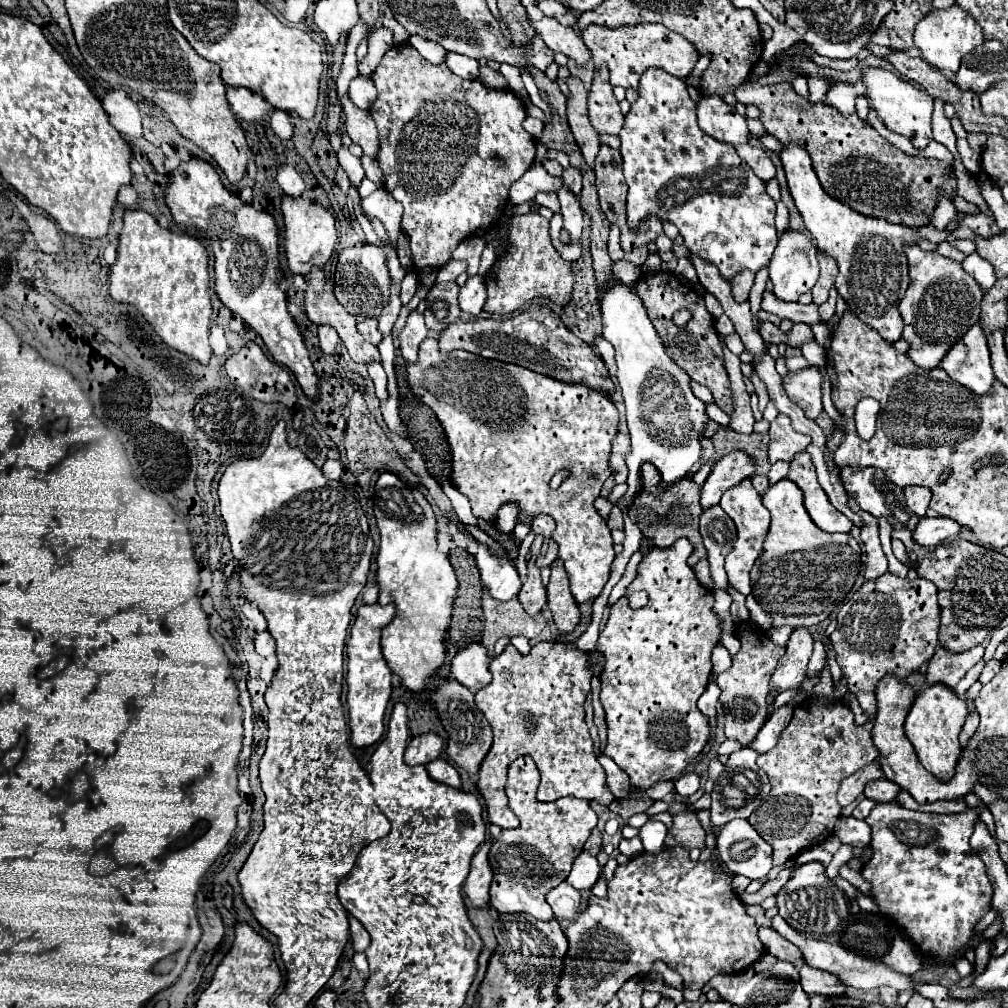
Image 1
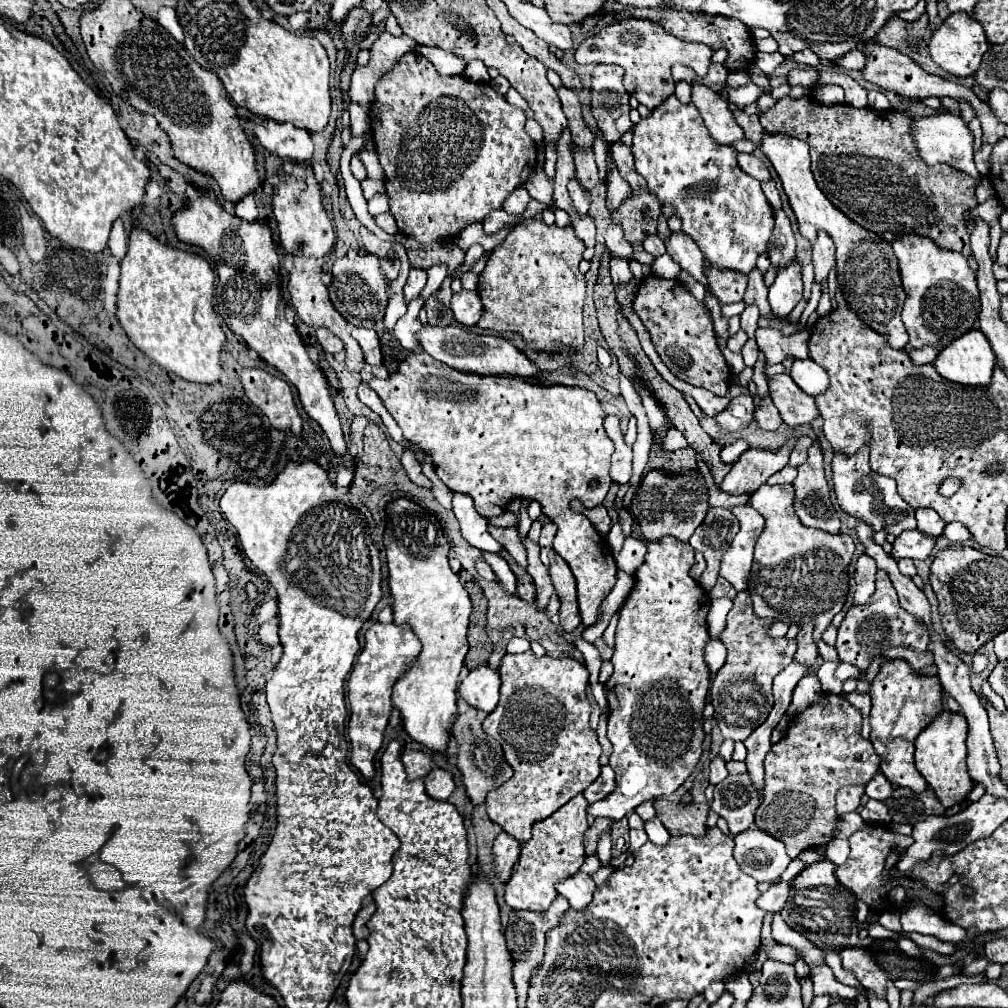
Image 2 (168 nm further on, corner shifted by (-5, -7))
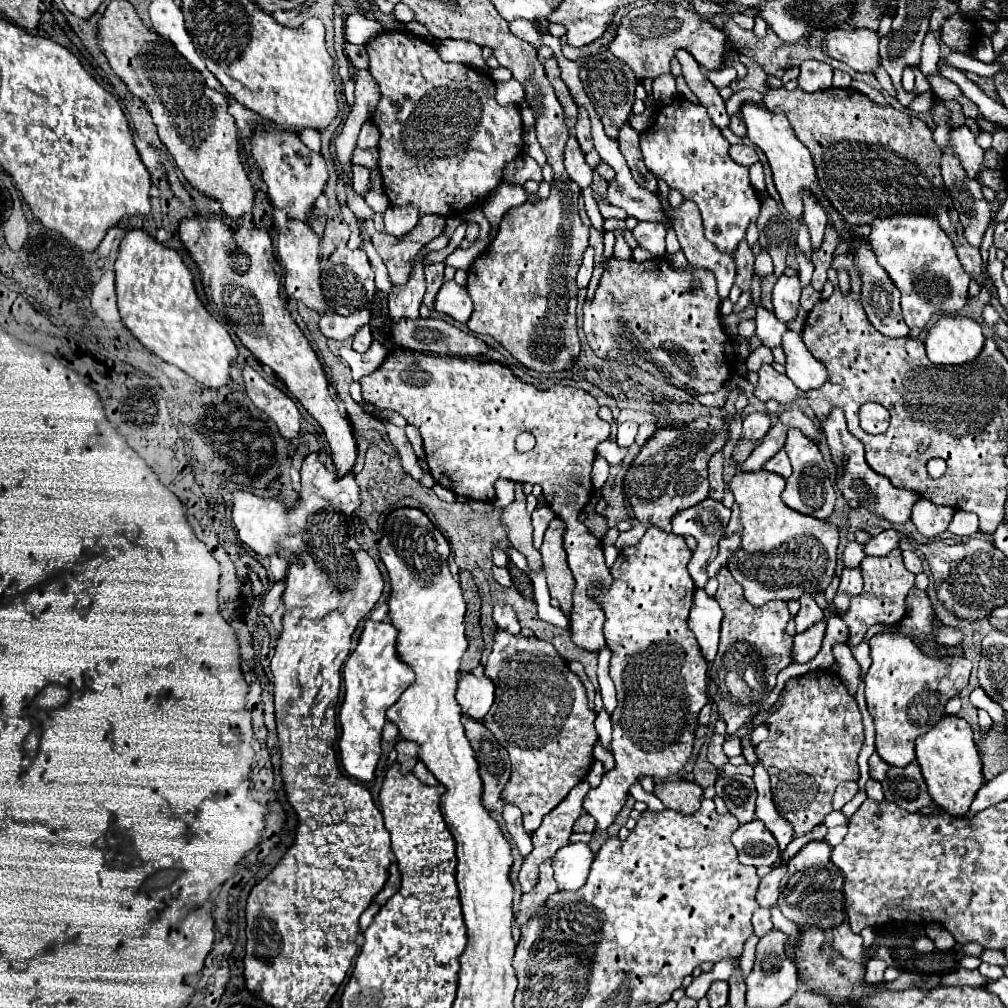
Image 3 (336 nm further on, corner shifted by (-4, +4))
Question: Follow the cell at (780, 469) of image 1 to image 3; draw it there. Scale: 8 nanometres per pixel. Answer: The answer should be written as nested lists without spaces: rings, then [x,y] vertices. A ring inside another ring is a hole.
[[[780,449],[770,461],[766,461],[764,463],[764,469],[766,471],[774,471],[774,473],[778,473],[778,475],[782,475],[784,479],[790,475],[790,471],[792,471],[792,467],[790,467],[790,461],[788,461],[788,455]]]

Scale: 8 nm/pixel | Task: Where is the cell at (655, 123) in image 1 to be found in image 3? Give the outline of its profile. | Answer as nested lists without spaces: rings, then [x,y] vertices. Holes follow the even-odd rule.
[[[678,99],[660,109],[658,121],[670,121],[668,127],[652,125],[640,135],[640,149],[646,167],[664,179],[670,189],[678,189],[684,199],[698,205],[704,221],[704,235],[724,253],[734,253],[738,243],[746,237],[748,223],[758,219],[760,201],[748,181],[748,167],[734,163],[728,155],[730,143],[714,127],[702,105]]]

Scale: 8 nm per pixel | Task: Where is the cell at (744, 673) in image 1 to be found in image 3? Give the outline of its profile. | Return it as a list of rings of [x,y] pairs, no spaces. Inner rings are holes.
[[[726,567],[718,571],[716,579],[720,585],[714,599],[724,611],[724,621],[720,649],[708,669],[708,693],[724,717],[728,733],[734,733],[746,723],[750,713],[760,707],[762,699],[770,695],[776,685],[776,675],[794,661],[792,635],[786,633],[786,623],[792,617],[784,601],[770,601],[762,607],[750,605],[742,595],[740,583],[734,581]]]

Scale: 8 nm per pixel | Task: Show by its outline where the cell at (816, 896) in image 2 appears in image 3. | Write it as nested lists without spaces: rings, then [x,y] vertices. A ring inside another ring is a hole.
[[[812,841],[806,847],[802,847],[788,863],[788,873],[780,881],[780,899],[778,907],[780,911],[794,923],[816,923],[824,931],[830,931],[838,923],[846,921],[844,913],[844,891],[842,883],[844,877],[840,869],[830,861],[830,851],[832,847],[826,841]]]

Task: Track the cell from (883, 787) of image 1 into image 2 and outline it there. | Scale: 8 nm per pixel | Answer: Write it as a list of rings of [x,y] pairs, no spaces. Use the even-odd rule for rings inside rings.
[[[877,774],[867,786],[865,786],[865,794],[873,800],[885,802],[893,792],[893,784],[887,782],[887,778],[883,778],[883,774]]]

